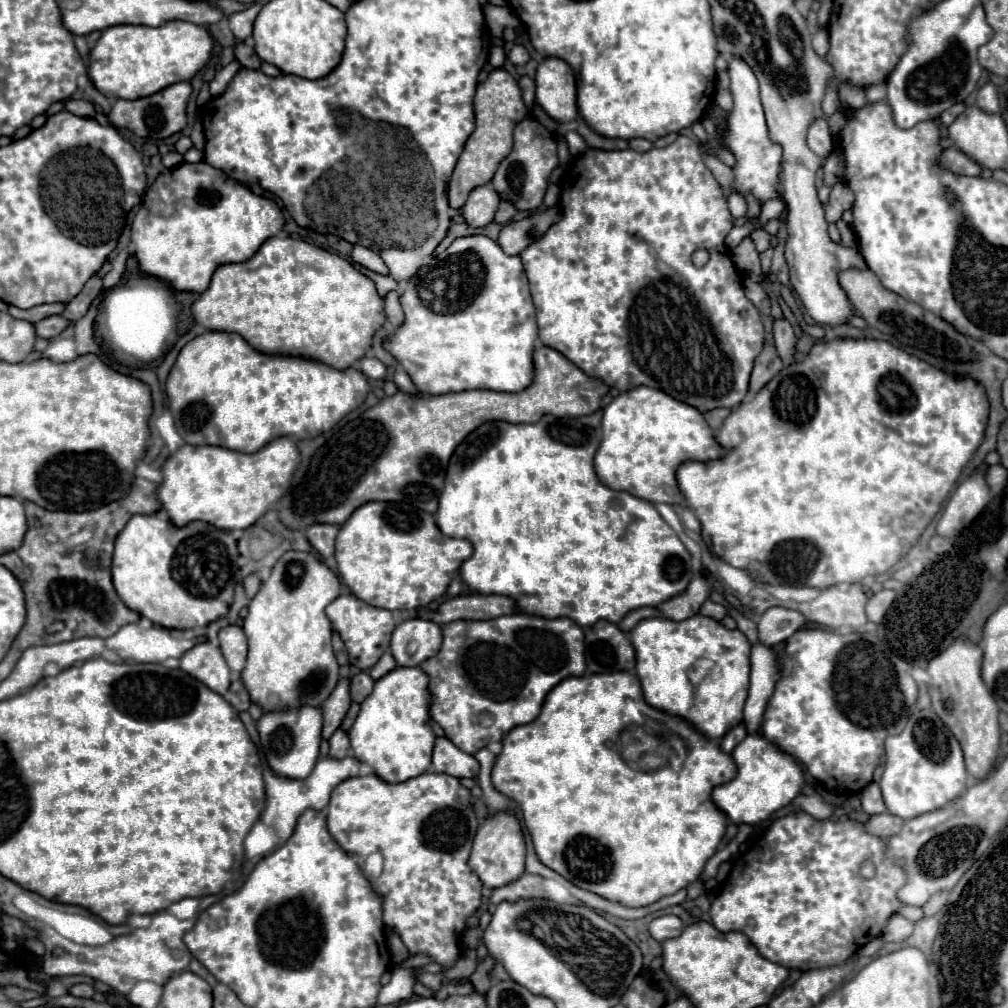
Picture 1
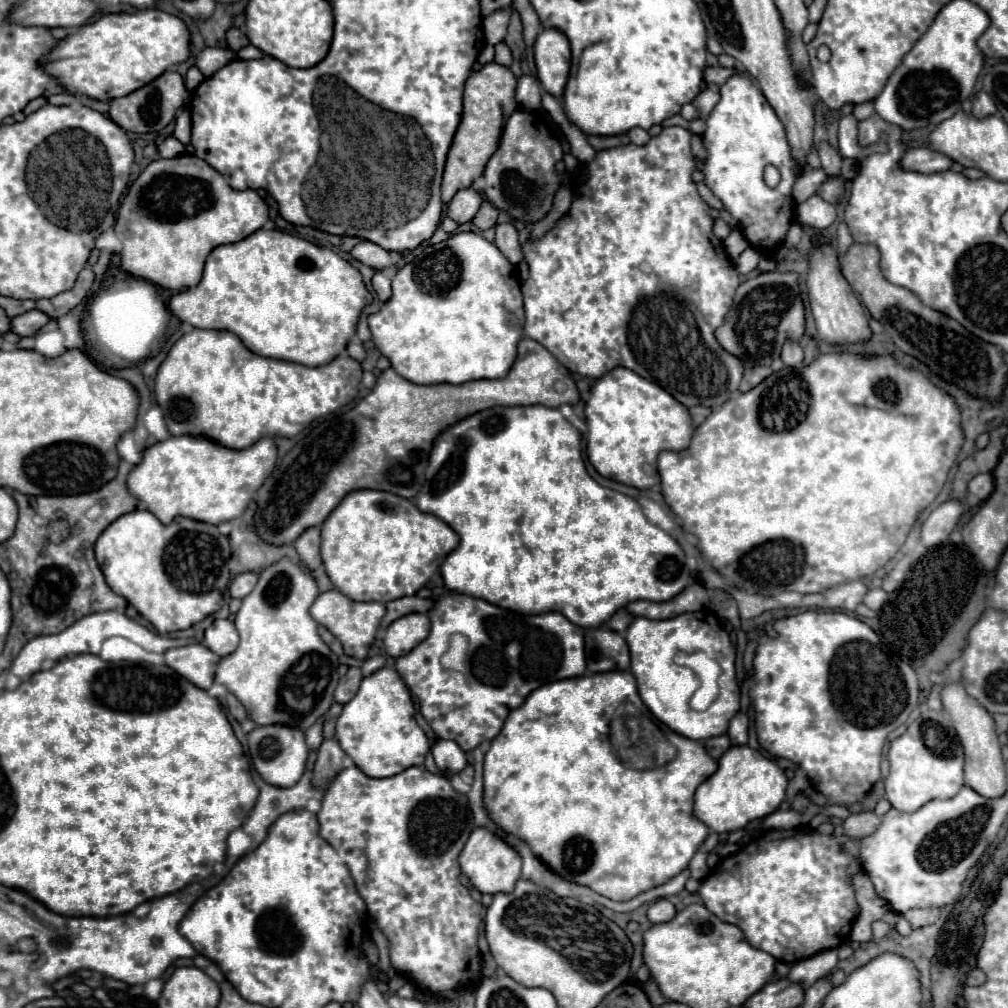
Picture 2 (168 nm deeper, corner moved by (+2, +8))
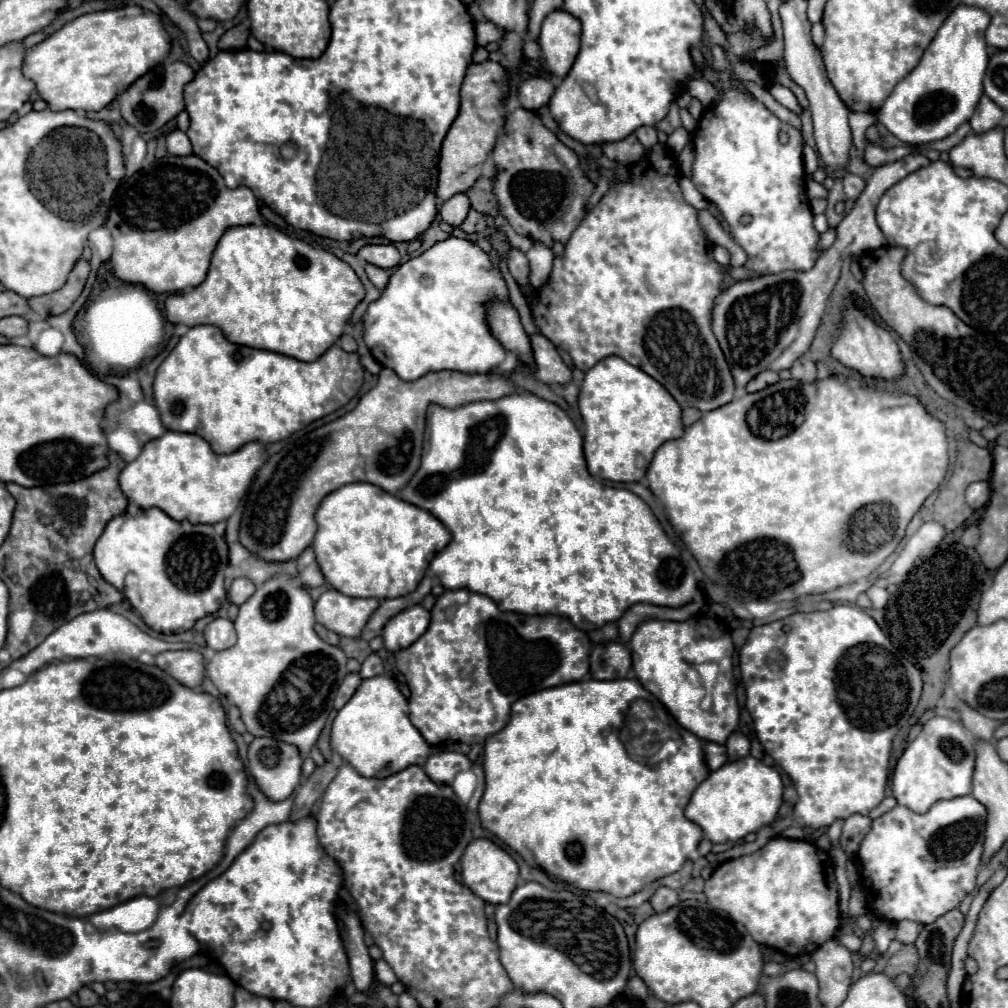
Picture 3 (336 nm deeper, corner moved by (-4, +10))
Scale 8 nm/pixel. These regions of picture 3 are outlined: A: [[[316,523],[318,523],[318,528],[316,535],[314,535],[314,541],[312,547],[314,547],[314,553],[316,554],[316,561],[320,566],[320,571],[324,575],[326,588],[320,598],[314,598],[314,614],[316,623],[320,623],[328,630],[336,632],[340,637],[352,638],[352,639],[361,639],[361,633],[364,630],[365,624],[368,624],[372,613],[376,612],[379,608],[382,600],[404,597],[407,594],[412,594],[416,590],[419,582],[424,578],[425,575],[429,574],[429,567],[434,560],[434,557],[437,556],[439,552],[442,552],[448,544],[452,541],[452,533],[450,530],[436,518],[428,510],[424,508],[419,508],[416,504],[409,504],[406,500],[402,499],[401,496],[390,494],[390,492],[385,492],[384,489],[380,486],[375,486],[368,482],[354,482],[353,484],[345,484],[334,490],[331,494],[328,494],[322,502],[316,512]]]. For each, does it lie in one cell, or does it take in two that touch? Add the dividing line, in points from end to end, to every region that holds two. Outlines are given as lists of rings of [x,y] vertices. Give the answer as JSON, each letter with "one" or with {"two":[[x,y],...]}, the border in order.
{"A":{"two":[[327,587],[337,589],[353,597],[375,597],[380,601]]}}

